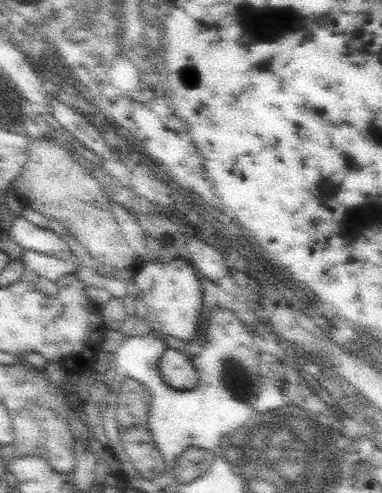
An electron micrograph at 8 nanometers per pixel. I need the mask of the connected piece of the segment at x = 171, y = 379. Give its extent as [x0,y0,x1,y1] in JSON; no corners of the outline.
[158,348,198,390]

